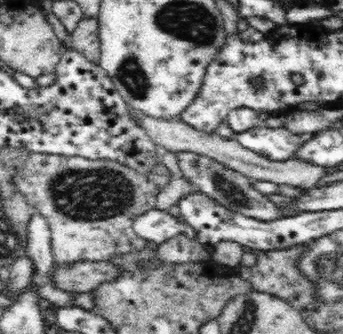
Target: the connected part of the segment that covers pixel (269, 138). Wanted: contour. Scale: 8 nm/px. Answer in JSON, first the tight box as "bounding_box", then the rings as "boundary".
{"bounding_box":[236,127,313,161],"boundary":[[[285,127],[254,128],[242,134],[236,134],[236,141],[246,150],[252,150],[269,161],[286,161],[300,146],[303,146],[313,135],[296,134]]]}

